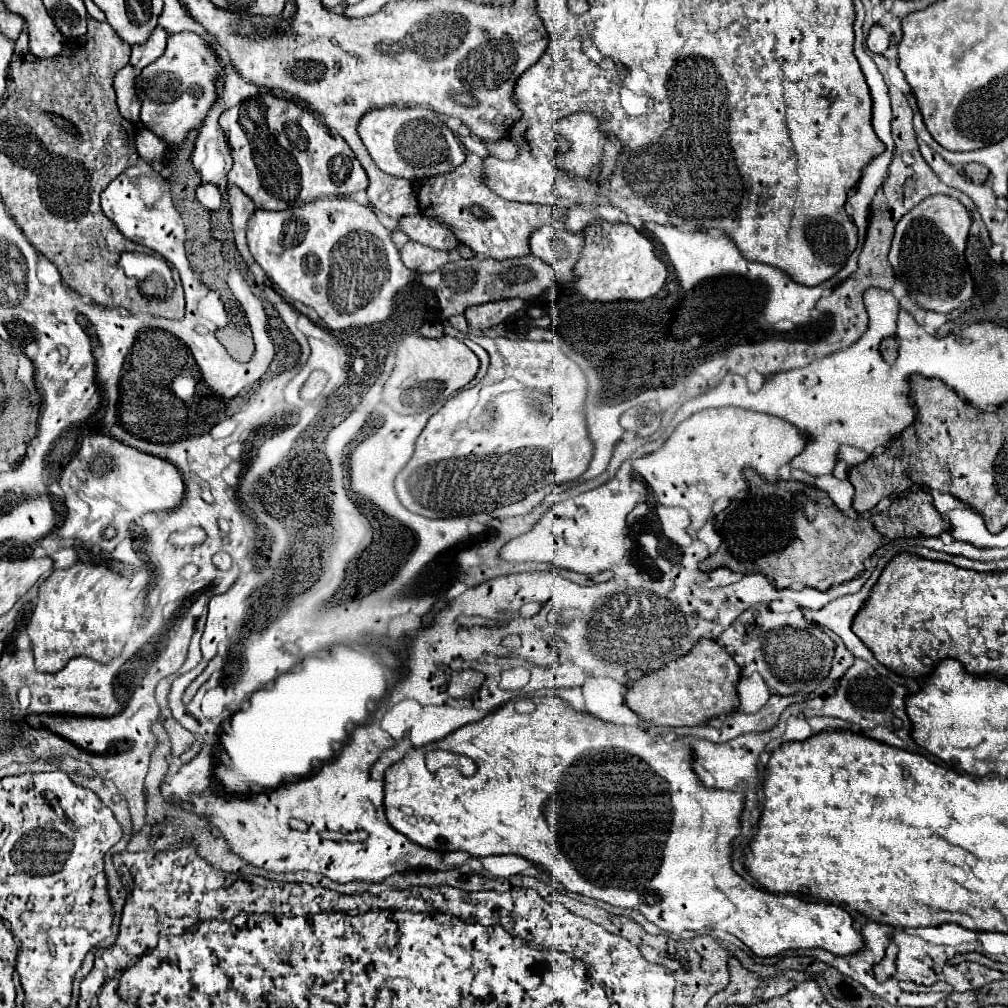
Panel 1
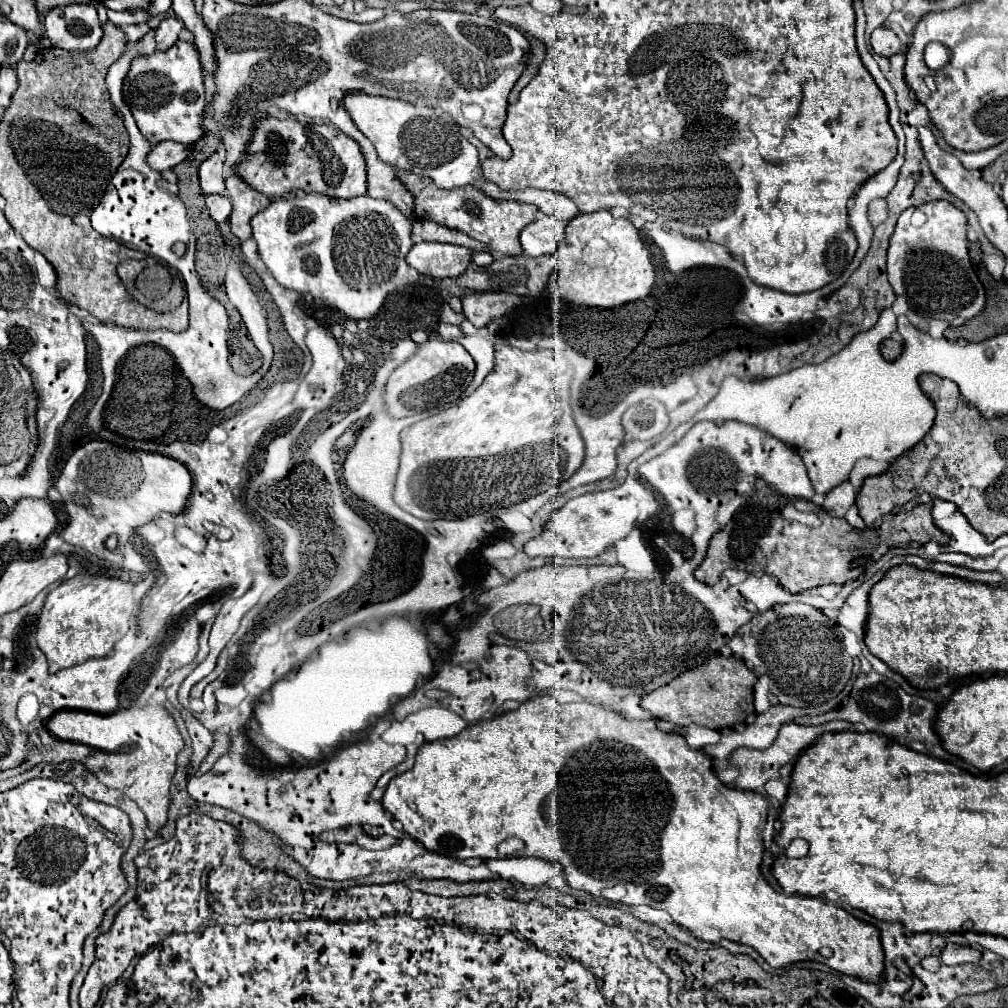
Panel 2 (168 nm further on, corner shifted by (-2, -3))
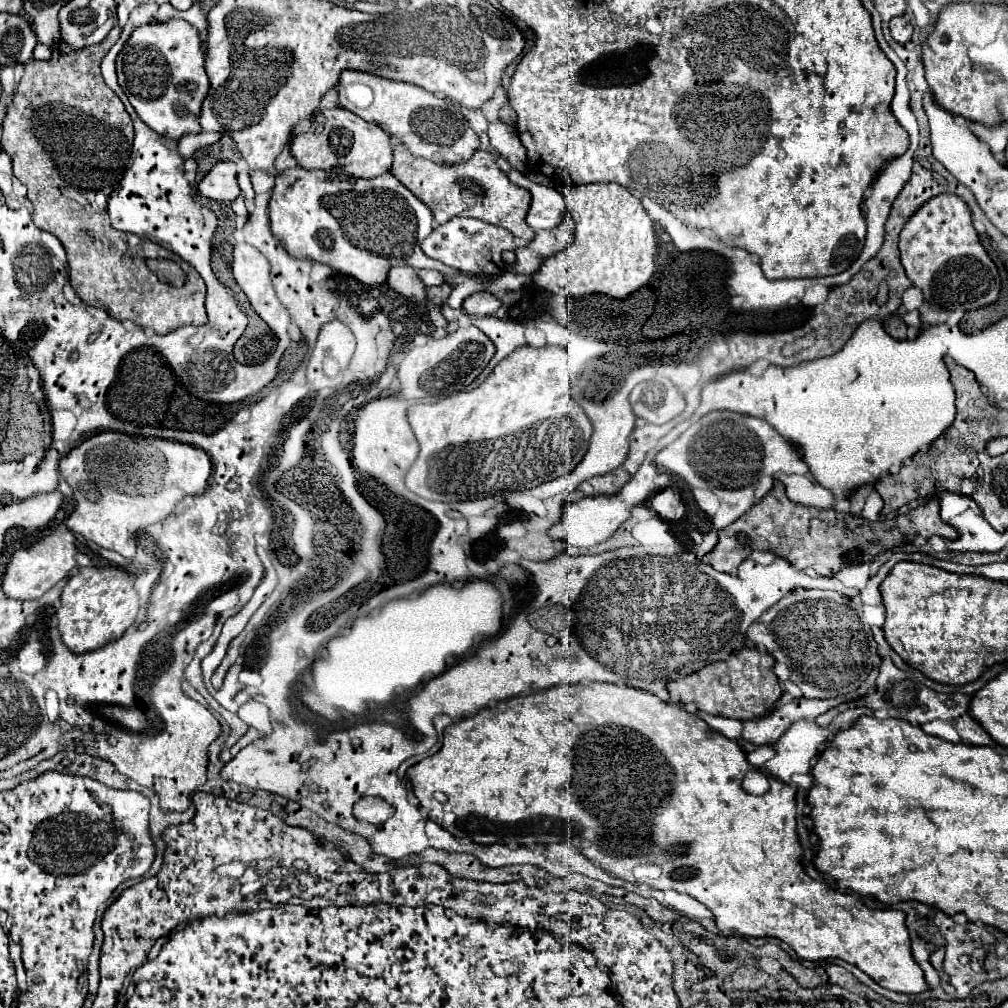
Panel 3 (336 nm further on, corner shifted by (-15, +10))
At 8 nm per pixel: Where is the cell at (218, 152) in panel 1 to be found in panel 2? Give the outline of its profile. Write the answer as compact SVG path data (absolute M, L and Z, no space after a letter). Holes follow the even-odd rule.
M224 150L212 152L200 166L200 188L204 194L224 194Z

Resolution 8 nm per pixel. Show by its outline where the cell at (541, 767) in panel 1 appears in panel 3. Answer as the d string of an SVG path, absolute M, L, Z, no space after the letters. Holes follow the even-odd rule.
M577 683L577 685L555 685L555 687L543 689L543 691L533 693L533 695L499 701L495 707L485 707L479 713L475 713L473 717L463 717L461 721L457 721L445 729L443 747L435 755L425 757L417 765L409 767L407 779L413 783L415 797L419 799L421 807L427 809L429 819L433 819L435 823L441 823L447 811L453 811L457 815L457 821L453 825L455 829L451 829L457 837L471 839L471 841L483 843L483 845L491 845L491 843L505 843L507 845L511 841L517 845L529 845L529 847L531 845L551 845L551 843L561 843L561 841L571 843L577 849L581 849L581 853L587 859L591 859L593 863L597 863L599 867L609 871L611 875L621 877L625 881L639 881L633 875L635 867L655 865L661 869L661 873L659 873L659 877L649 879L649 887L661 889L661 891L675 889L679 893L687 893L687 895L695 897L715 915L717 927L723 933L739 931L739 935L745 935L745 937L775 937L775 939L781 939L787 945L791 945L801 959L809 959L809 961L821 961L827 957L843 959L851 965L857 965L863 973L867 973L881 987L897 991L897 993L917 995L917 993L929 991L923 969L917 965L917 961L911 955L911 939L909 939L909 931L905 927L905 913L895 911L895 909L869 909L861 903L859 897L849 895L849 893L841 893L841 891L833 889L829 883L809 877L801 865L803 847L799 843L799 835L795 829L797 827L797 809L795 809L795 791L797 789L793 785L787 785L787 783L775 779L775 777L769 777L771 789L761 797L753 797L753 795L745 793L741 787L741 779L751 769L753 769L753 765L747 761L747 755L743 753L743 749L739 747L737 741L727 739L717 731L711 733L711 737L707 737L707 725L703 723L703 719L699 721L697 715L687 713L681 705L665 703L657 695L641 691L641 689L633 689L633 687L619 687L619 685L611 685L611 683L587 683L587 685Z

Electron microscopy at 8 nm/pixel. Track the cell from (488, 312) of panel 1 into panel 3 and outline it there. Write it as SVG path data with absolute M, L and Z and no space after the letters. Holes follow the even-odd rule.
M421 269L421 271L419 271L419 279L421 279L425 285L443 285L443 275L441 275L439 271Z

